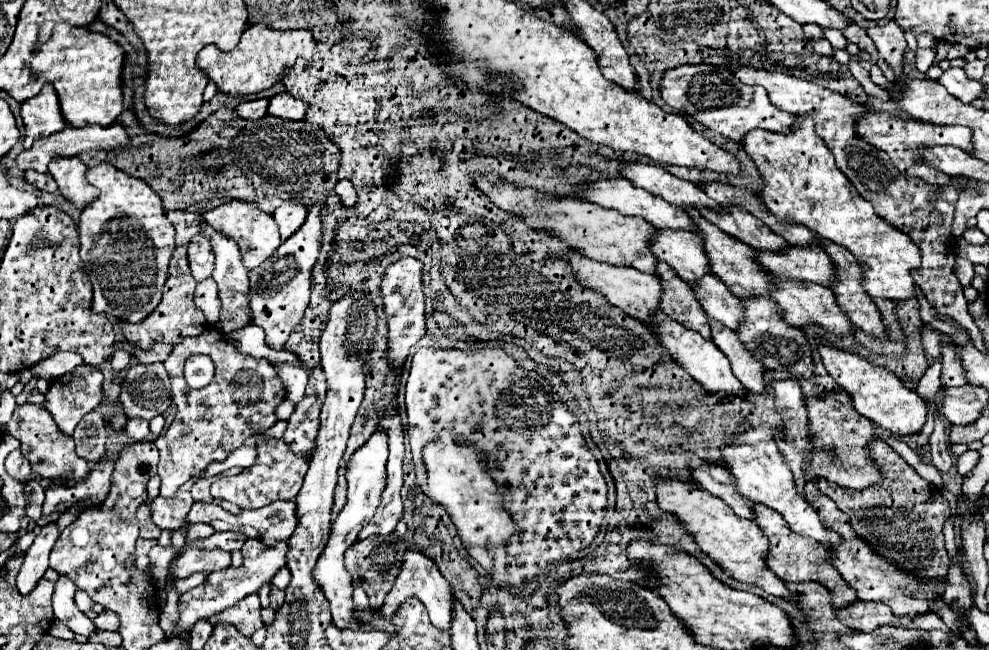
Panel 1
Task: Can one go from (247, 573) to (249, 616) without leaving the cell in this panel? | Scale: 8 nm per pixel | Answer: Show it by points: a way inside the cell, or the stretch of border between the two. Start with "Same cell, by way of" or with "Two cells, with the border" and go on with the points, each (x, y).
Two cells, with the border (207, 619), (210, 619), (211, 615), (227, 610), (229, 607), (234, 607), (235, 603), (242, 602), (247, 595), (258, 593)

